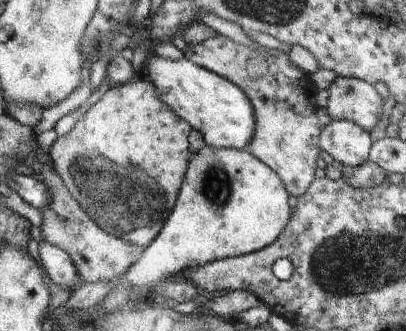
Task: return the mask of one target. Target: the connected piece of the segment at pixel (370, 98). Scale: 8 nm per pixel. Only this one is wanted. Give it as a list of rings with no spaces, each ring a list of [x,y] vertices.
[[[338,76],[328,88],[329,98],[327,100],[327,112],[333,121],[346,120],[354,122],[369,134],[375,129],[377,120],[382,114],[381,98],[375,87],[355,77]]]

